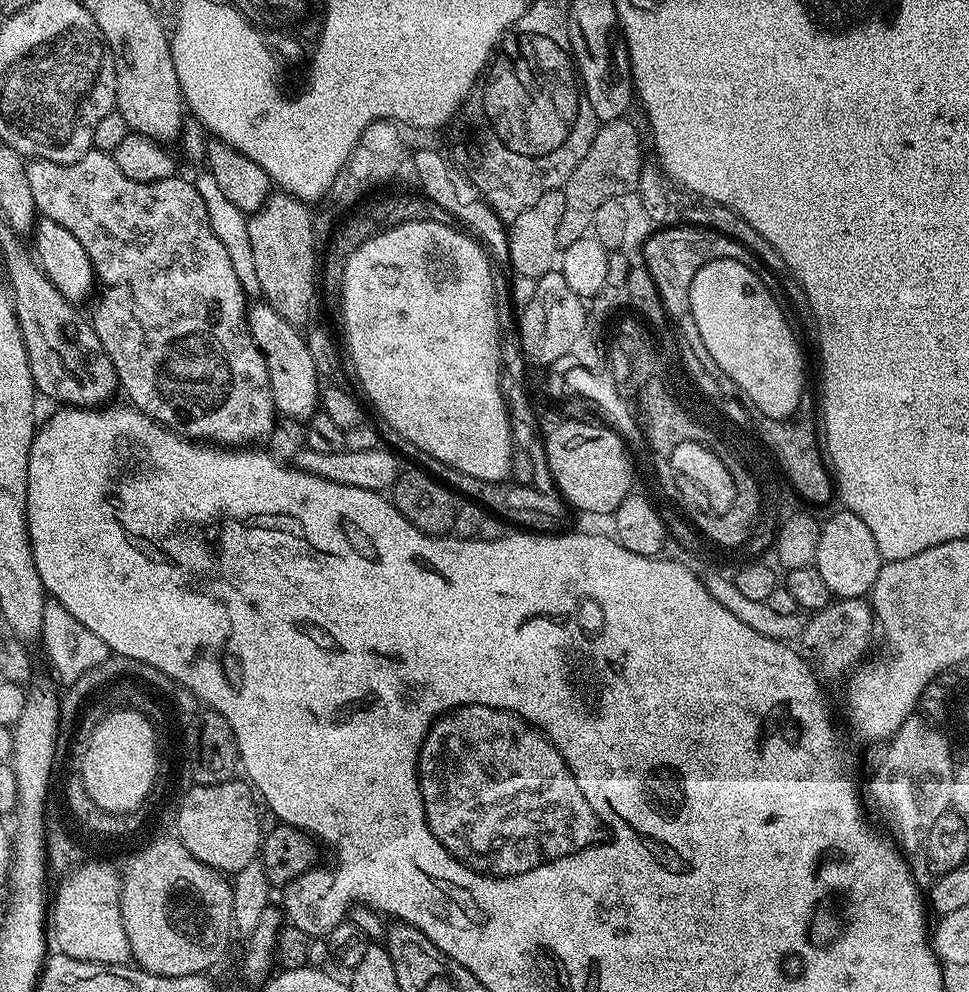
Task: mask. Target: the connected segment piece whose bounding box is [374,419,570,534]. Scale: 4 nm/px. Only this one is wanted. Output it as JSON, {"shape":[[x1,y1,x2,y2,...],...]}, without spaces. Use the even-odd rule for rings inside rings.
{"shape":[[377,419,374,427,380,434,383,447,392,452,401,461,409,460,407,463,411,467,424,469,425,472,429,472,441,484,455,490,461,497,475,500,481,508,495,514,509,525,515,526,520,530,539,532,541,534,559,534,569,527,569,505,564,497,555,491,550,494,542,494,542,490,527,484,483,480,482,478,474,478,470,474,462,474,454,466,446,466,446,462,438,462,438,458,418,450,418,446,414,446,406,438,402,438,402,434,398,434,398,430,394,430,386,421]]}

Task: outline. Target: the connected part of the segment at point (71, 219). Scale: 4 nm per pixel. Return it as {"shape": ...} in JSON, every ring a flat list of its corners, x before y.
{"shape":[[87,152,81,160,73,164,59,164,49,160,27,161,26,175,30,180,31,193,36,203,36,211,43,219,58,222,58,226,66,226,78,242,82,242,82,250,92,263,92,270,96,273,96,284,99,285,100,301,96,309,90,312,90,323,92,329,98,334,106,354,116,371,116,379,122,392,125,392,127,399,133,408,144,412,157,424,177,432,180,436,186,436,189,440,207,442,217,446,239,448,241,446,256,446,268,435,277,431,276,403,272,401,270,380,264,362,264,356,258,350,250,330,248,329,249,301,238,282,237,272,226,252,226,248,218,240,214,229,210,226,209,215,206,212,206,205,202,200,202,194,196,189,191,179,183,180,180,174,159,180,158,182,134,182,134,178,126,178,122,170,118,170,118,162,114,162,111,154,106,152]]}

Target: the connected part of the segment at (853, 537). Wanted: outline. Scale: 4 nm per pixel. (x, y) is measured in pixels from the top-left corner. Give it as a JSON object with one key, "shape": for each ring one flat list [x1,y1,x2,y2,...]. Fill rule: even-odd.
{"shape":[[847,510,839,511,828,521,823,521,814,567,818,574,822,574,826,586,830,586,833,597,841,600,855,596,864,598,877,587,876,579,879,576,881,579,882,576,882,557,878,542,874,542,874,534,870,534,870,529,866,527,866,522,862,522,862,518]]}

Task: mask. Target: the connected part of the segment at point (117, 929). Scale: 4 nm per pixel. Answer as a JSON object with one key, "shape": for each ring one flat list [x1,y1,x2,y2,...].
{"shape":[[89,859,80,867,72,870,59,882,60,889,54,892,54,903,50,908,50,932,63,955,78,958,95,964,127,964,132,960,130,942,126,938,126,926,122,922,120,909,120,882,122,876,108,864,99,864,98,861]]}

